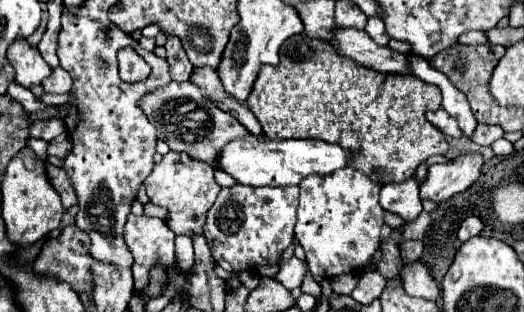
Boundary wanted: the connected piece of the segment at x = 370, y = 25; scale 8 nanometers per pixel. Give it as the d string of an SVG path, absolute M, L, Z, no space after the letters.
M369 18L367 20L367 26L365 26L365 32L379 44L379 46L387 46L389 42L389 36L385 32L385 24L381 18Z

